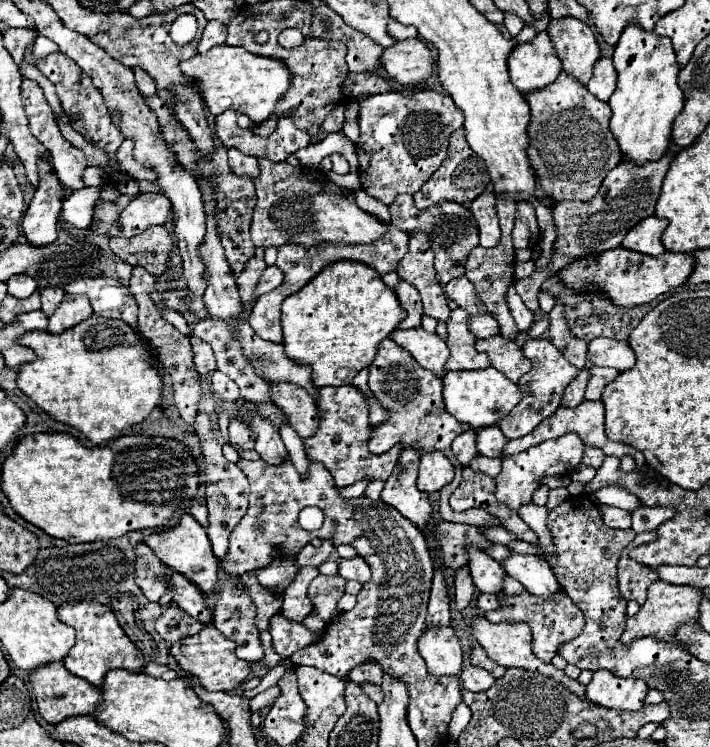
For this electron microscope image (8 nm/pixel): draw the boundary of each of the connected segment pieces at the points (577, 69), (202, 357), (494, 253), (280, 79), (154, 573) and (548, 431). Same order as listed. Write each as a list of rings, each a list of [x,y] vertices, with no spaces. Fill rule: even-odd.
[[[572,16],[550,20],[548,36],[562,62],[562,70],[574,76],[578,82],[588,84],[592,68],[600,58],[600,48],[594,30]]]
[[[190,336],[190,344],[192,344],[192,350],[194,350],[194,366],[196,366],[198,374],[206,376],[206,374],[214,372],[216,370],[216,358],[214,358],[212,348],[196,336]]]
[[[498,198],[496,200],[496,214],[498,214],[498,220],[500,220],[500,230],[502,230],[500,242],[494,248],[480,248],[480,246],[476,246],[470,252],[468,262],[466,262],[466,278],[474,284],[480,300],[486,306],[486,310],[496,318],[498,326],[500,326],[500,336],[504,336],[508,340],[516,338],[516,324],[514,324],[514,318],[512,318],[512,314],[508,310],[508,304],[504,302],[506,300],[506,290],[514,282],[516,258],[514,258],[514,246],[512,246],[512,238],[510,238],[514,212],[516,212],[516,200],[512,200],[512,198]]]
[[[224,44],[214,46],[208,54],[196,54],[190,60],[180,62],[180,70],[198,86],[202,100],[214,116],[226,110],[236,110],[246,114],[254,124],[264,122],[274,112],[280,96],[290,86],[290,72],[284,62]]]
[[[138,544],[134,552],[136,552],[136,564],[134,564],[136,584],[148,600],[156,602],[166,592],[166,584],[162,582],[166,566],[154,556],[152,550],[148,550],[146,544]]]
[[[582,402],[582,404],[576,406],[576,408],[564,408],[564,406],[560,406],[560,408],[556,410],[556,414],[550,416],[550,418],[546,418],[544,422],[540,422],[540,424],[536,426],[536,430],[532,430],[532,434],[526,434],[524,438],[518,438],[518,440],[510,440],[510,442],[504,446],[502,456],[514,456],[514,454],[518,454],[518,452],[534,446],[534,438],[538,438],[536,442],[544,442],[544,440],[550,440],[550,438],[564,436],[564,434],[568,434],[568,432],[578,434],[580,440],[582,440],[586,446],[594,446],[594,448],[604,450],[606,456],[616,456],[616,458],[632,456],[634,462],[636,462],[636,470],[638,470],[640,474],[646,474],[646,476],[650,474],[650,478],[656,478],[660,484],[664,484],[664,478],[658,476],[650,466],[646,466],[644,454],[642,454],[640,450],[636,450],[636,448],[632,448],[632,446],[628,446],[628,444],[622,444],[622,442],[612,442],[612,440],[606,438],[606,434],[604,434],[604,406],[602,406],[602,402]]]

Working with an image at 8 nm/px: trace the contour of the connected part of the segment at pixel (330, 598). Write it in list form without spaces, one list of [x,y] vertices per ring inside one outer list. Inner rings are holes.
[[[320,574],[310,584],[310,592],[308,592],[310,600],[324,622],[328,622],[330,618],[336,616],[336,604],[344,596],[344,588],[346,588],[346,580],[340,578],[338,574],[336,576]]]

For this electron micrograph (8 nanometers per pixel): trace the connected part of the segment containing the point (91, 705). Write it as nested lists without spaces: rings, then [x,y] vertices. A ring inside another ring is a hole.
[[[50,662],[48,666],[42,666],[40,670],[32,670],[30,684],[38,702],[38,712],[50,724],[58,724],[64,718],[78,716],[78,714],[94,714],[92,710],[96,710],[96,702],[102,700],[100,688],[92,686],[86,680],[76,678],[60,662]]]

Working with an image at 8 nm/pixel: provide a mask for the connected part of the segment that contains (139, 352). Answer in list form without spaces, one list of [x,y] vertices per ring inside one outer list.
[[[90,316],[58,336],[26,332],[20,344],[34,350],[36,360],[20,366],[18,388],[52,420],[76,428],[96,446],[140,424],[160,404],[162,374],[150,366],[146,342],[120,320]]]

